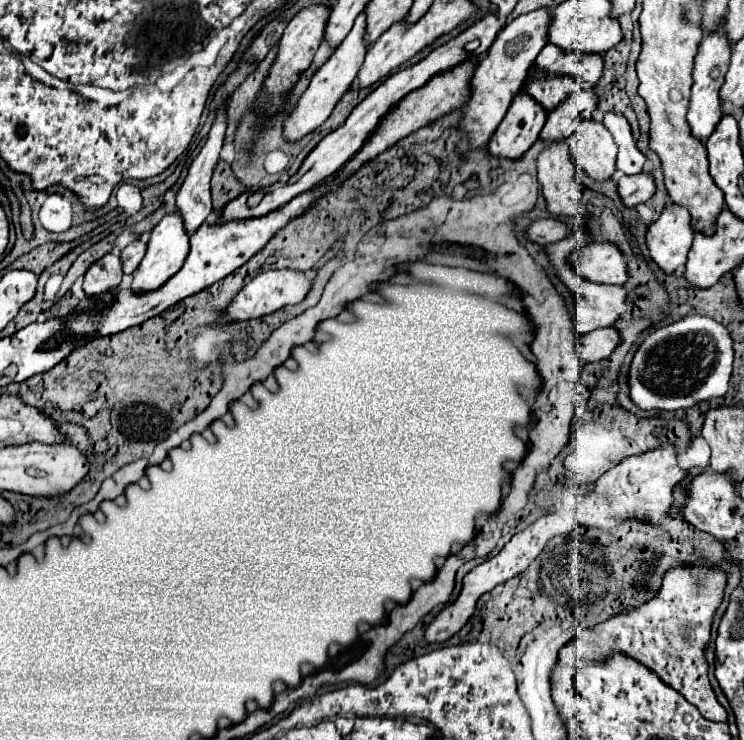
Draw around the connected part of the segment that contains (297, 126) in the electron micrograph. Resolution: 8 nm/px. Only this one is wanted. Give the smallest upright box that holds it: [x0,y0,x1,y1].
[284,13,368,141]

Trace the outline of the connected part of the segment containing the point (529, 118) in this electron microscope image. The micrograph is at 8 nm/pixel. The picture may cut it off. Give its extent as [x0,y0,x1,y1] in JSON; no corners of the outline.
[488,93,548,159]

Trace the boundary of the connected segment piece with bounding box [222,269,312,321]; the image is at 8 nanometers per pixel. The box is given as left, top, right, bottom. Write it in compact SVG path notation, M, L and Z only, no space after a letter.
M278 269L278 271L266 271L258 277L254 277L230 303L228 307L228 315L222 321L244 321L244 319L254 319L254 317L262 317L268 313L274 313L276 309L284 307L284 305L294 305L300 303L308 289L310 289L312 281L306 279L304 273L300 271L292 271L292 269Z

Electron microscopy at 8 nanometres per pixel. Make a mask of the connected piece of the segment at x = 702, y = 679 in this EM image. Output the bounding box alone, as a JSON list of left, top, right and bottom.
[589,567,728,721]

